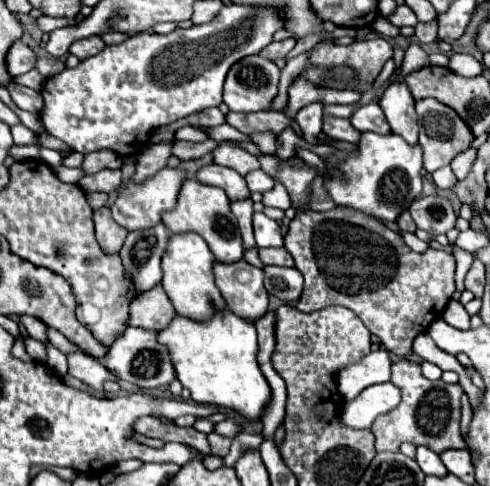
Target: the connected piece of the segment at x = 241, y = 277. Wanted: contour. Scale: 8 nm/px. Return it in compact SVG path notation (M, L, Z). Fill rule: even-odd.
M244 259L230 265L214 263L216 287L220 289L226 305L234 315L244 321L256 323L268 311L268 293L264 289L262 269L246 263Z

